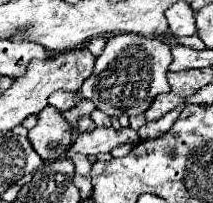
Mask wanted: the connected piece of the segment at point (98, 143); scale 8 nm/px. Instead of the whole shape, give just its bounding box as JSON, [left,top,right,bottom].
[67,127,139,159]

